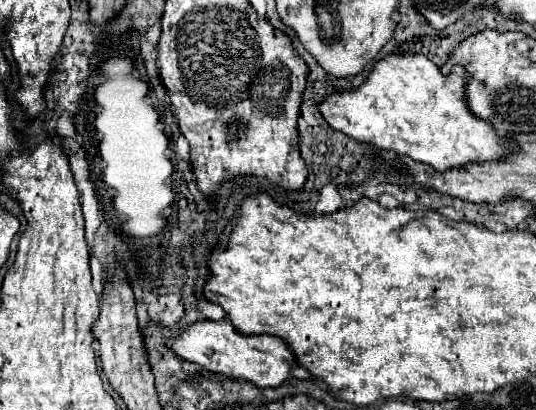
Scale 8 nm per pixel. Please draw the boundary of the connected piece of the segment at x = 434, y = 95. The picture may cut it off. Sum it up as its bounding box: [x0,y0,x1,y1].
[319,54,515,172]

